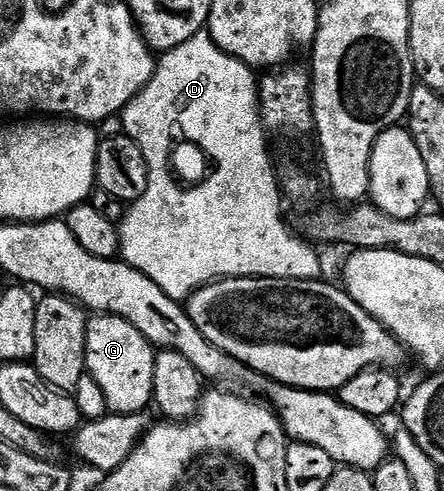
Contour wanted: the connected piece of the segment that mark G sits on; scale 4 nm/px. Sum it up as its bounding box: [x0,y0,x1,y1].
[86,314,156,416]

